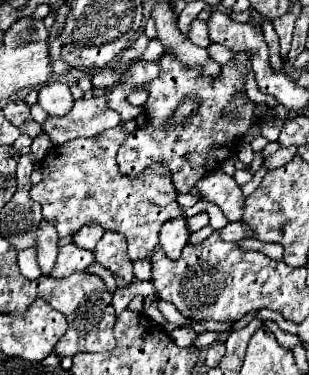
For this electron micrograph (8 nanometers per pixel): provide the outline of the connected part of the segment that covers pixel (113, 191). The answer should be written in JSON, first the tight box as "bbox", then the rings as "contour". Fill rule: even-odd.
{"bbox":[31,121,181,261],"contour":[[[123,121],[115,129],[107,129],[105,133],[99,133],[95,137],[79,137],[73,141],[67,141],[65,145],[57,145],[49,149],[41,163],[43,181],[31,187],[31,199],[37,201],[43,207],[43,217],[49,219],[49,223],[55,225],[59,237],[67,237],[77,233],[87,223],[99,223],[105,231],[121,233],[127,239],[129,245],[129,259],[137,261],[141,257],[151,257],[155,247],[159,245],[159,231],[161,225],[173,217],[181,217],[181,207],[175,203],[177,191],[173,189],[169,173],[165,173],[163,165],[153,165],[141,177],[127,179],[119,173],[117,167],[117,149],[125,141],[125,137],[137,127],[137,121]]]}

